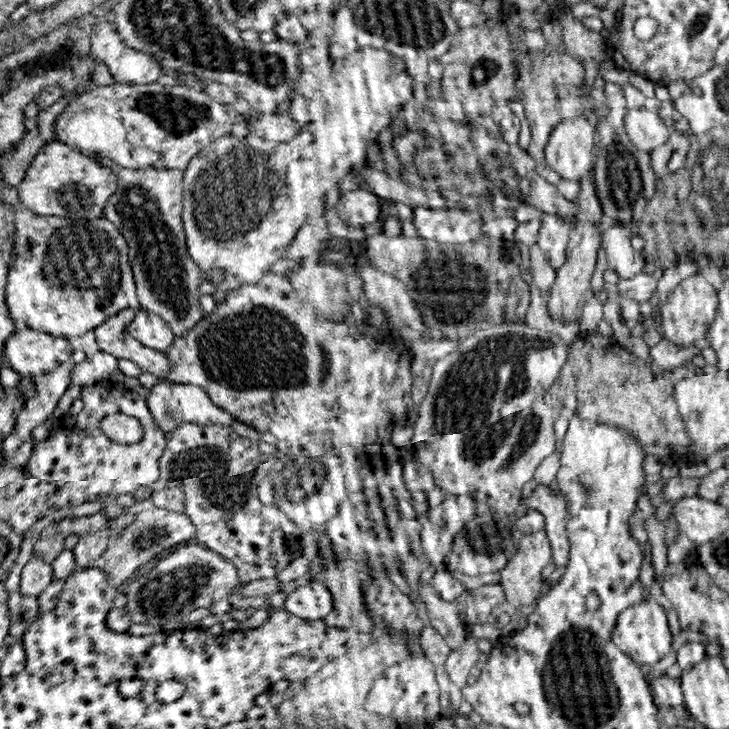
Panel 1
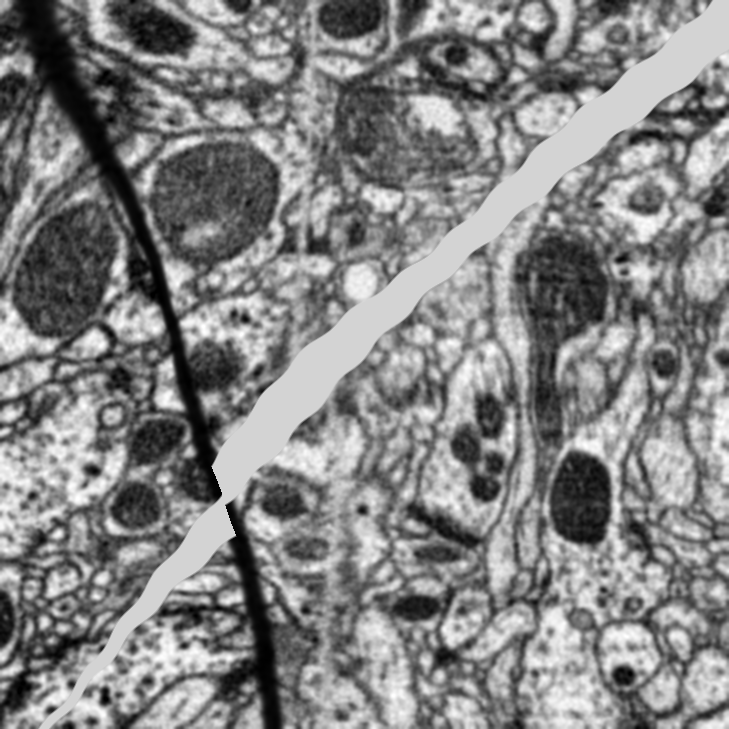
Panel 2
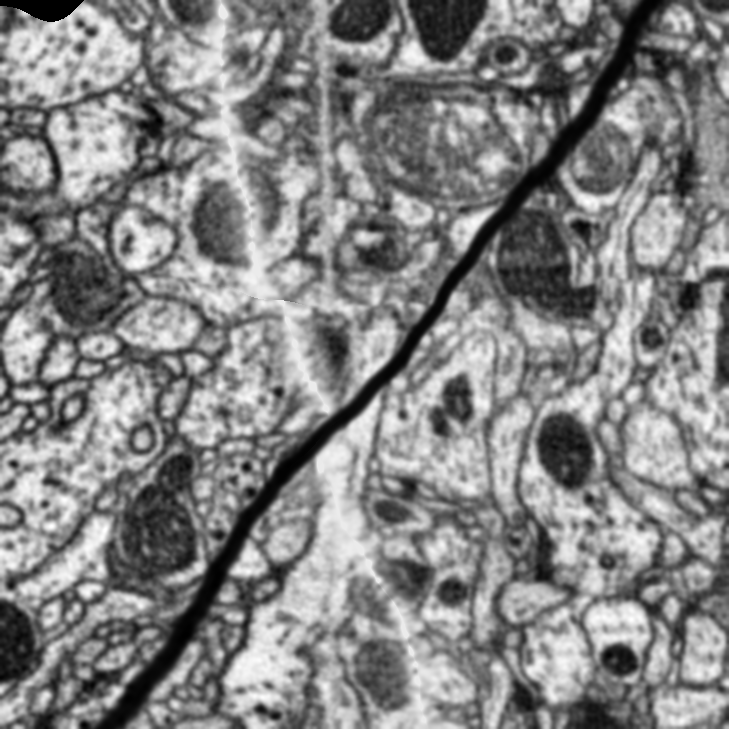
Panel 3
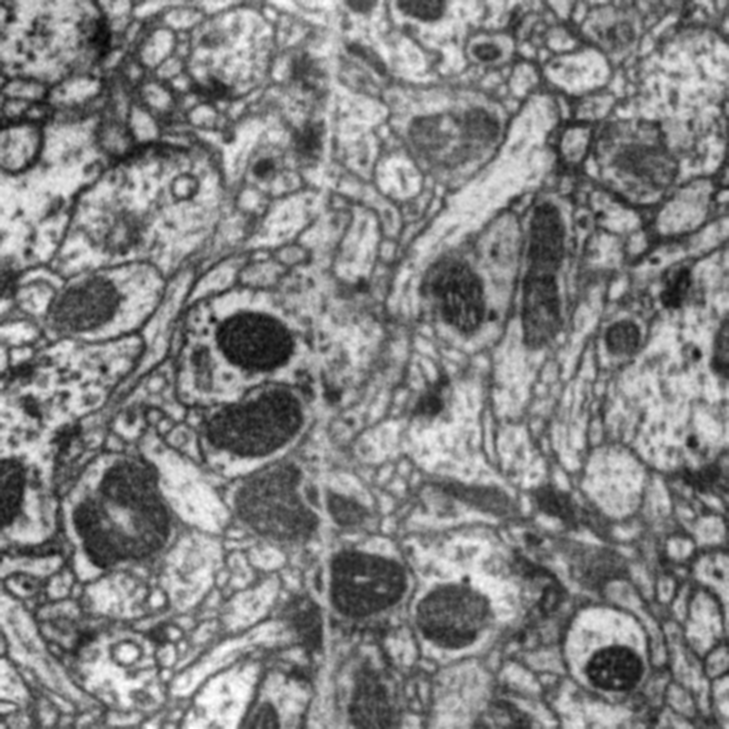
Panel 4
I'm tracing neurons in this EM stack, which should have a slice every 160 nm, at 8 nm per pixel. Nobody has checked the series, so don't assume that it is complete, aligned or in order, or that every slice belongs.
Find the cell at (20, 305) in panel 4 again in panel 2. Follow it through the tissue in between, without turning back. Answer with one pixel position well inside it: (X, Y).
(21, 379)

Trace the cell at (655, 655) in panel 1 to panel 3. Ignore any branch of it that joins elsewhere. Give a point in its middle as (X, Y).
(621, 631)

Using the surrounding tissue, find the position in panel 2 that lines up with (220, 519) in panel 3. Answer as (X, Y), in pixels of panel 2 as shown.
(190, 490)

